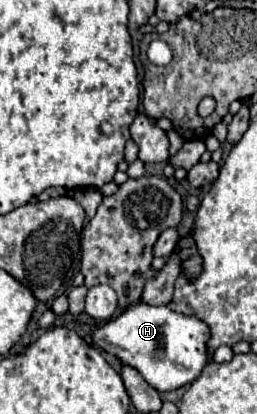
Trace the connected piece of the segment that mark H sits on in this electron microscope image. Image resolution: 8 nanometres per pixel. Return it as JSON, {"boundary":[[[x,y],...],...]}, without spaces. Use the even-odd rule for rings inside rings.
{"boundary":[[[136,302],[136,304],[128,306],[126,310],[122,310],[116,318],[110,318],[110,320],[94,326],[90,330],[90,338],[92,338],[92,344],[98,346],[100,350],[116,356],[126,366],[136,368],[140,372],[140,376],[160,392],[176,390],[180,386],[194,382],[198,378],[200,370],[208,364],[208,356],[210,356],[206,350],[206,342],[210,338],[210,330],[206,330],[206,322],[202,322],[198,318],[186,318],[184,314],[174,314],[164,304],[152,306],[146,302]]]}

